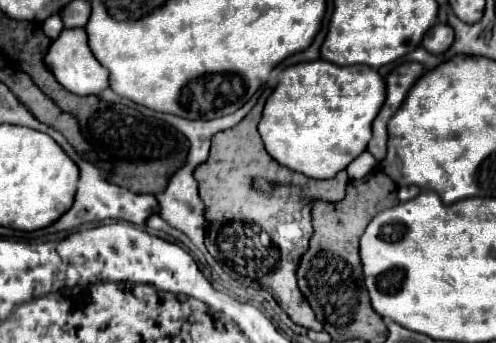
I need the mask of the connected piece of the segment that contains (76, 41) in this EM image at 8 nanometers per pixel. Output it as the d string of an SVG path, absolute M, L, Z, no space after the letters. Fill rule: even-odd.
M63 30L61 38L53 40L49 46L45 64L55 74L57 82L73 94L101 94L105 88L109 88L109 70L105 70L93 56L85 30Z

